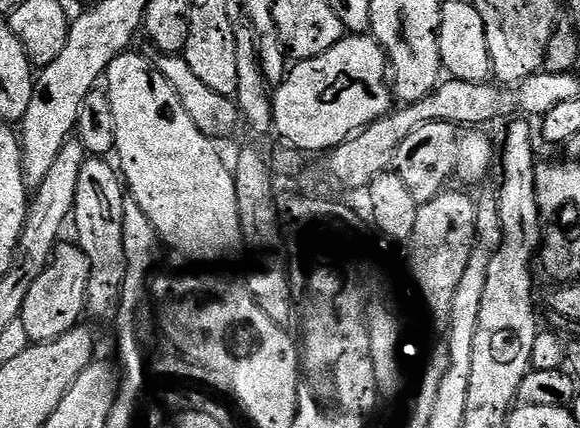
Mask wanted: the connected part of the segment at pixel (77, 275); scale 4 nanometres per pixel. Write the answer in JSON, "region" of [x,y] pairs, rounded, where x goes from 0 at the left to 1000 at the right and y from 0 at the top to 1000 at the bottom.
{"region":[[[100,568],[91,582],[91,600],[74,631],[74,640],[67,640],[60,659],[53,659],[53,678],[47,678],[47,696],[40,706],[34,748],[52,799],[60,804],[88,799],[141,755],[140,738],[148,736],[150,645],[150,596],[136,570]]]}

